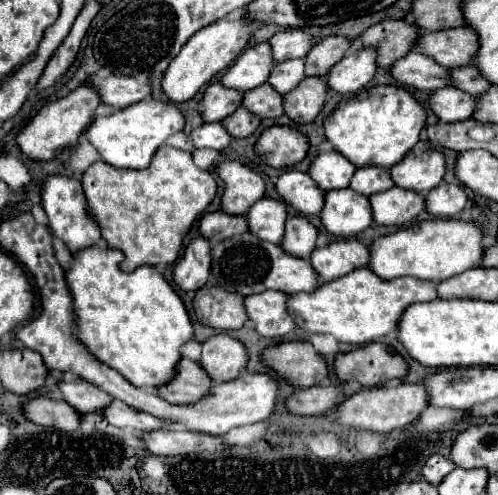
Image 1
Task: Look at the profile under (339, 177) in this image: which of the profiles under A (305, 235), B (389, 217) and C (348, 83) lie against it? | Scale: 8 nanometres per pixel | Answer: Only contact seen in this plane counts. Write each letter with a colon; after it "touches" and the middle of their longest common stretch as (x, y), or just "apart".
A: apart
B: apart
C: apart

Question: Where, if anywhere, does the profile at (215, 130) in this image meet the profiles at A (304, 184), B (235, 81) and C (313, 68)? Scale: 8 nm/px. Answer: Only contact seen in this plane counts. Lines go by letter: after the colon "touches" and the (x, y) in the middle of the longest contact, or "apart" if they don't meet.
A: apart
B: apart
C: apart

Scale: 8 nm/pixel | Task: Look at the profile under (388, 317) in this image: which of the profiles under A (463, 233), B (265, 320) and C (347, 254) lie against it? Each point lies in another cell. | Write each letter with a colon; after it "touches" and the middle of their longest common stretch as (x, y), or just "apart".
A: touches (400, 276)
B: touches (289, 312)
C: touches (343, 275)

